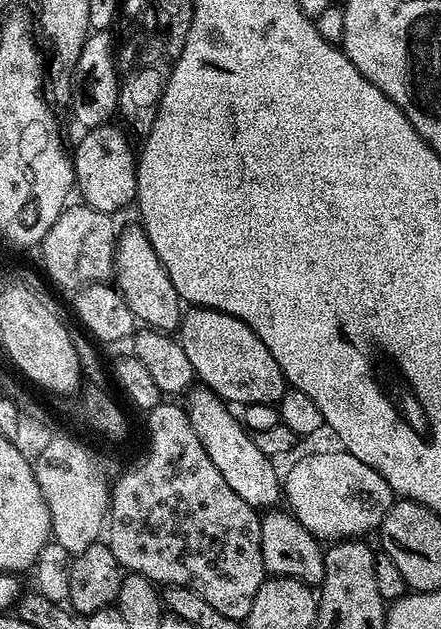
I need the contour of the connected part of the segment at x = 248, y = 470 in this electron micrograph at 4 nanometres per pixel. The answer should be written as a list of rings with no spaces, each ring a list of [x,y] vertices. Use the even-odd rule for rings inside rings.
[[[197,385],[184,396],[183,406],[189,415],[191,429],[195,429],[195,437],[199,437],[203,449],[207,449],[207,457],[215,464],[215,469],[223,473],[223,481],[247,501],[247,505],[258,509],[273,509],[278,506],[277,498],[283,495],[283,483],[274,460],[268,459],[255,445],[252,436],[246,431],[240,418],[233,415],[226,402],[211,388]]]

